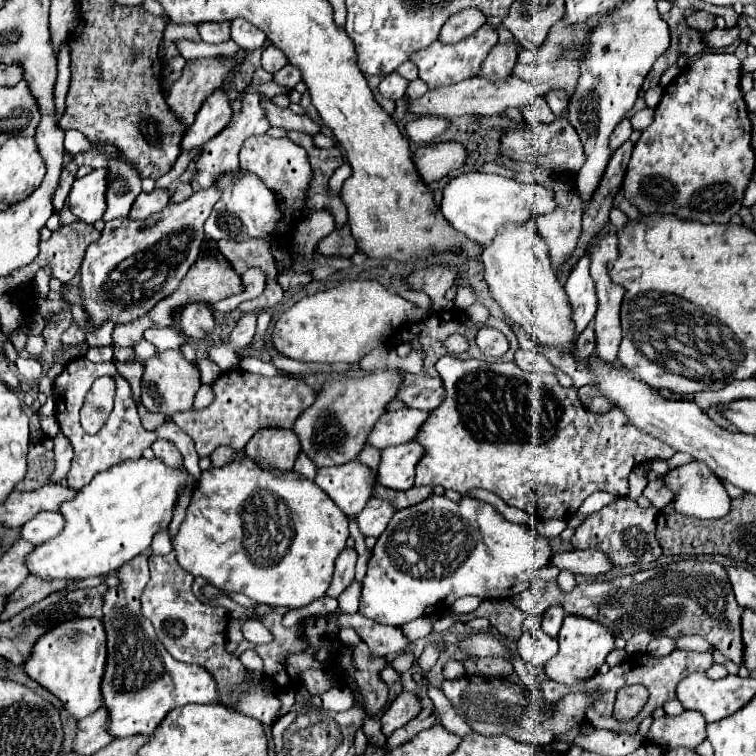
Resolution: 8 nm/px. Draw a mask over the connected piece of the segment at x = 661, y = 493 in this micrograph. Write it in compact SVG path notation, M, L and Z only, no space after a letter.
M655 479L655 481L649 481L643 495L657 507L657 509L663 509L665 505L671 503L671 491L663 485L661 479Z

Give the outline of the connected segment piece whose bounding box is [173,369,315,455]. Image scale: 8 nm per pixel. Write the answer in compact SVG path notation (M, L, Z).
M243 369L219 375L211 387L215 399L205 407L205 411L183 411L173 415L173 421L195 441L199 455L209 455L219 445L231 445L235 451L243 451L259 427L291 427L295 419L315 401L315 391L295 377L265 377Z

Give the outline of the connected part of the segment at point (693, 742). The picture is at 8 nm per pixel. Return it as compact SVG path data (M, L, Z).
M683 711L677 717L655 719L647 739L663 749L695 749L707 739L707 721L697 711Z

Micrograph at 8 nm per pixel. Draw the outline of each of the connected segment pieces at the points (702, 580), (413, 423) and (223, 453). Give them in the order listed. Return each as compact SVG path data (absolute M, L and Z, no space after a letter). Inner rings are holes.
M681 559L663 567L645 569L633 575L615 577L615 579L593 579L591 583L579 583L573 591L563 593L559 591L555 581L535 581L527 591L511 597L511 603L525 611L527 615L543 615L543 611L555 603L561 603L565 607L565 613L583 615L587 619L603 623L615 637L623 637L627 641L625 651L629 655L633 653L645 653L649 641L653 641L659 635L665 637L681 637L681 635L701 635L709 645L719 649L727 659L731 659L735 665L743 665L743 639L741 639L741 613L743 609L737 605L727 571L723 565L715 561L705 559Z
M403 407L397 411L387 411L377 421L367 443L373 447L379 447L379 449L385 449L391 445L401 445L401 443L413 441L427 419L429 419L429 413L425 413L421 409Z
M219 447L219 449L215 449L209 457L211 457L211 463L213 463L215 467L221 467L223 463L231 461L233 455L235 455L235 451L231 451L229 447Z

